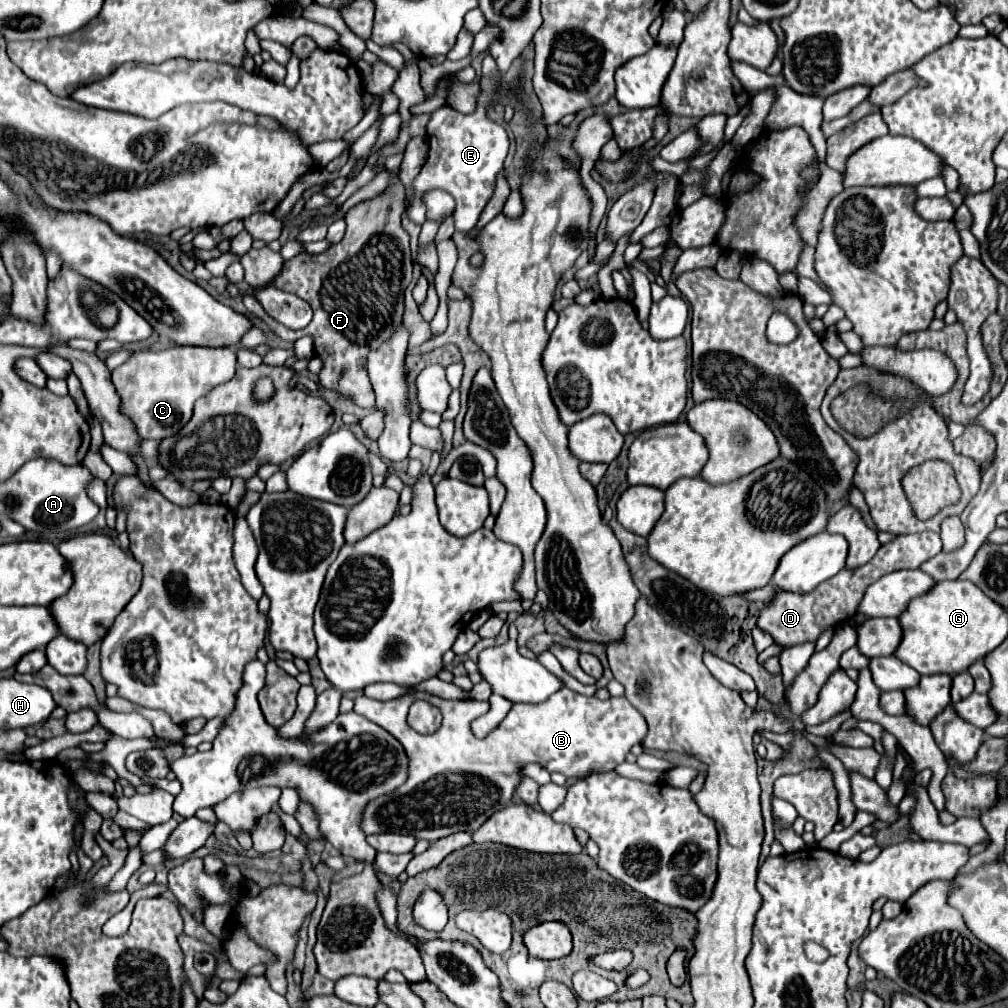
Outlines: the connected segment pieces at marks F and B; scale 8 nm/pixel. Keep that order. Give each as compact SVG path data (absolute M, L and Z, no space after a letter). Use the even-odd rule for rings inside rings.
M402 182L388 186L386 192L346 212L346 234L328 252L316 256L316 260L312 254L298 254L284 264L274 286L284 292L294 292L312 306L314 318L304 330L292 332L276 324L276 320L264 314L256 298L242 298L246 310L262 318L278 338L296 342L300 336L310 336L314 340L314 352L322 360L322 370L318 374L320 386L370 410L374 408L374 390L366 374L366 354L392 334L396 322L402 322L404 290L412 282L410 236L400 224L404 198L406 192Z
M568 688L556 692L548 702L514 704L502 724L484 740L478 740L470 730L472 720L488 712L488 702L480 700L468 698L452 702L428 692L414 692L388 702L358 696L354 700L354 711L394 734L410 758L408 782L404 782L396 794L376 798L376 802L366 806L362 830L366 834L410 834L428 842L454 832L474 832L494 812L508 806L526 764L540 764L548 772L560 772L574 780L586 778L614 770L646 734L644 716L626 698L602 702ZM414 700L428 700L442 710L444 720L436 734L422 736L408 726L406 714Z

